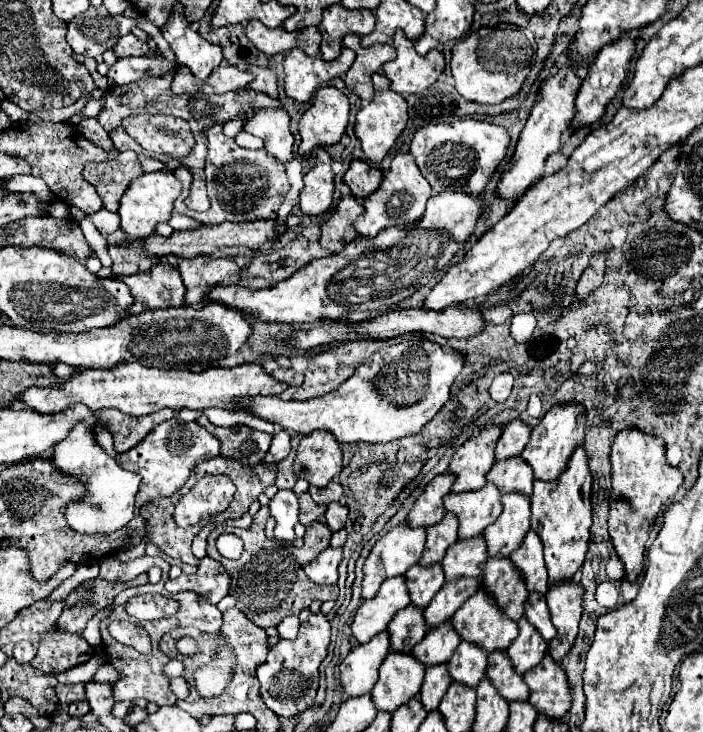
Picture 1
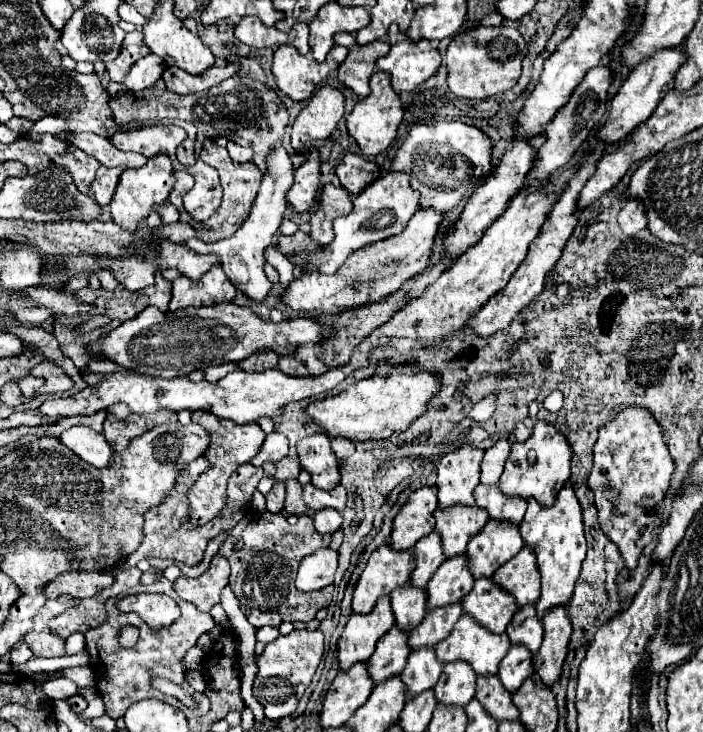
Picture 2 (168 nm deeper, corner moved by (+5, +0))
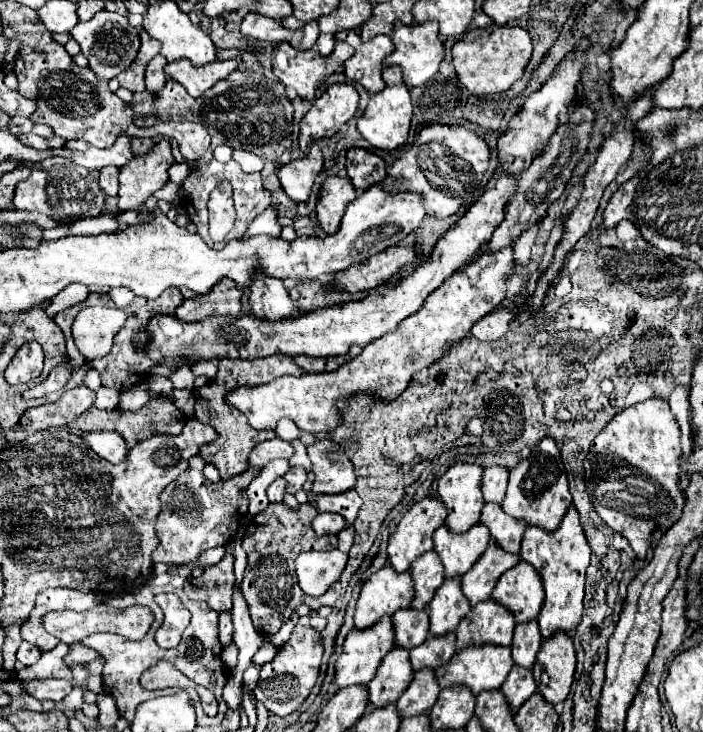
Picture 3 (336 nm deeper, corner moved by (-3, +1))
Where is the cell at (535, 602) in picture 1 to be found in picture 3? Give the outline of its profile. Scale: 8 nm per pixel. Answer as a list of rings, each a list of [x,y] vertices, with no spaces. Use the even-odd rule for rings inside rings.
[[[528,621],[528,623],[520,623],[514,629],[514,641],[512,641],[512,659],[516,665],[532,669],[536,653],[540,649],[542,643],[542,635],[538,631],[538,623],[536,621]]]

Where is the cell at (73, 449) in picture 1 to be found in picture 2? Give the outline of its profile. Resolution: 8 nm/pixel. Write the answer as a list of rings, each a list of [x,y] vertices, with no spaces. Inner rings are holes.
[[[72,426],[58,436],[58,440],[70,448],[80,460],[94,468],[106,468],[112,456],[112,448],[106,438],[88,426]]]

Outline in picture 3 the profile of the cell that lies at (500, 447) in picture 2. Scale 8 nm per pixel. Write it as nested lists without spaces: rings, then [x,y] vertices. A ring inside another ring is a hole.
[[[488,467],[482,473],[482,495],[486,503],[502,503],[506,497],[506,483],[508,483],[508,469],[506,467]]]

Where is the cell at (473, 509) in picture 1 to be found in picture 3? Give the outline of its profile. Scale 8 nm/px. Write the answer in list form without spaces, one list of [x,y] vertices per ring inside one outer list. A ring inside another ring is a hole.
[[[478,523],[466,535],[454,535],[442,525],[434,533],[434,553],[444,565],[444,577],[462,577],[482,557],[490,543],[490,533]]]

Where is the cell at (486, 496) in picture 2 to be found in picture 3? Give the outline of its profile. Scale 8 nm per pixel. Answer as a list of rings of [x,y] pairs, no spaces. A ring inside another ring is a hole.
[[[486,503],[482,509],[480,523],[490,529],[490,539],[508,553],[520,553],[520,541],[524,537],[526,527],[518,523],[518,519],[510,519],[500,505]]]

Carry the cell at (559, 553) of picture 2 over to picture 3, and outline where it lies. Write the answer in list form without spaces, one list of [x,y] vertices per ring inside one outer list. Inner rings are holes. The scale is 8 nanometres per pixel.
[[[570,507],[566,517],[562,519],[562,527],[554,531],[554,535],[546,535],[546,531],[538,531],[538,527],[528,527],[522,539],[522,561],[530,563],[538,575],[542,577],[542,585],[546,591],[546,599],[542,611],[538,615],[540,633],[544,639],[552,637],[558,631],[572,631],[582,621],[582,599],[584,599],[584,577],[590,565],[590,545],[578,521],[578,511]]]

